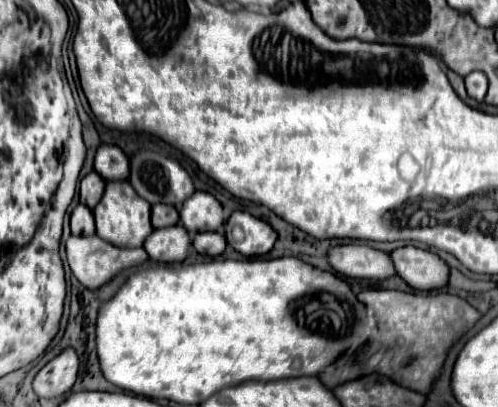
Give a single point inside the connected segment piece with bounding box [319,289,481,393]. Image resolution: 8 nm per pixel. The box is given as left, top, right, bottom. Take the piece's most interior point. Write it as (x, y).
(412, 350)

